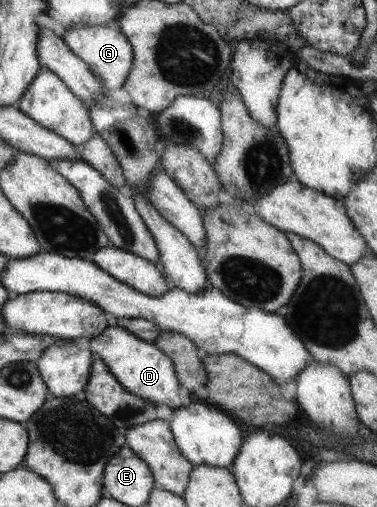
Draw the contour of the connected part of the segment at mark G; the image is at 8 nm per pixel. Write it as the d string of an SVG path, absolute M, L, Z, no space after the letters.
M88 23L69 29L63 38L69 47L89 64L90 71L96 72L97 78L104 83L107 91L122 89L128 81L130 70L133 69L135 57L132 44L119 26Z

